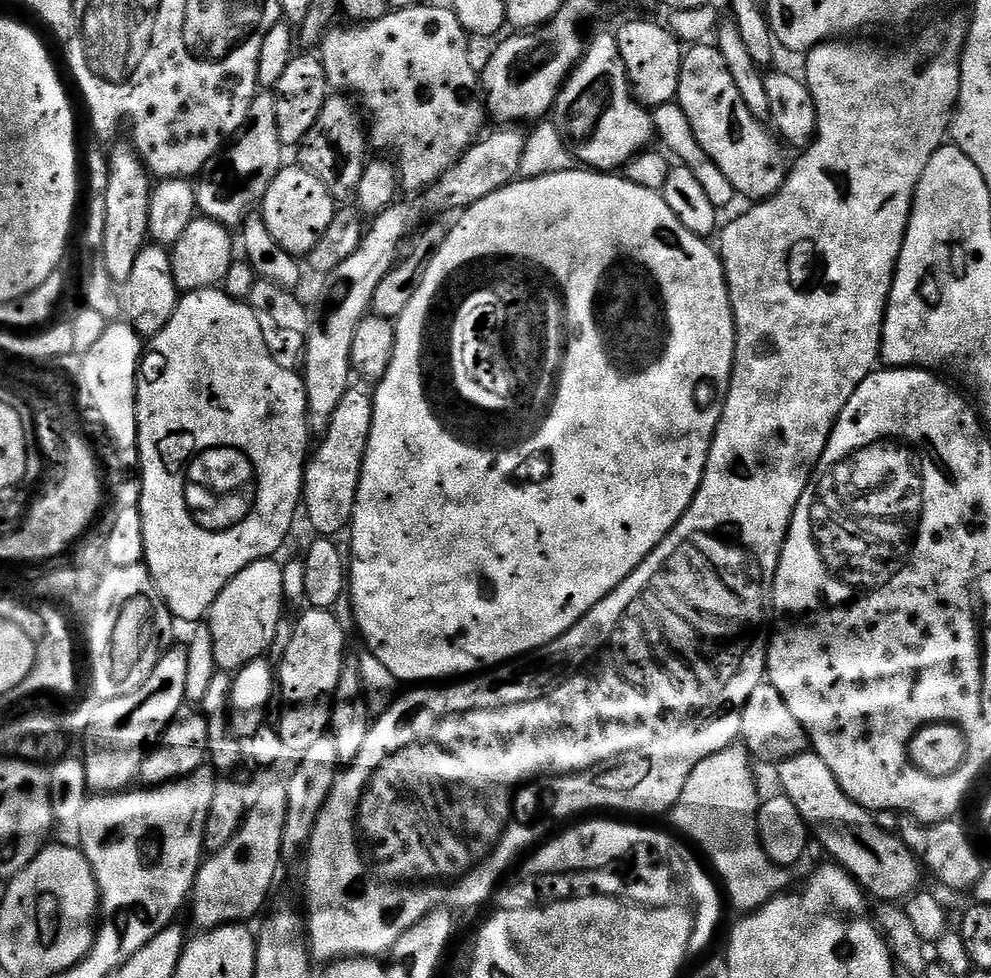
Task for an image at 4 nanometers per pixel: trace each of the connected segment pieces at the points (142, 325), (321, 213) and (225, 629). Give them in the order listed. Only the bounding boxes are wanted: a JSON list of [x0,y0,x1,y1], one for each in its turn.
[[118,243,178,338],[262,163,338,258],[206,559,286,674]]

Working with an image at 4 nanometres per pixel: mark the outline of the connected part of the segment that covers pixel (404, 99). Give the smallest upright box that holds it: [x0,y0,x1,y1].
[318,2,486,188]

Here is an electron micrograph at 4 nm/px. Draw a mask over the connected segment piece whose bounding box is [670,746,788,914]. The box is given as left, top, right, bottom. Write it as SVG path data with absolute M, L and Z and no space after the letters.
M731 746L723 748L722 751L708 756L690 774L686 786L682 790L680 800L676 807L671 809L670 816L676 819L676 824L688 836L693 836L702 847L708 851L712 859L711 867L716 867L715 875L722 881L726 889L726 896L732 899L736 908L741 908L741 913L747 914L757 911L764 904L767 904L773 896L781 893L788 884L787 871L781 870L769 860L760 845L760 838L756 834L756 814L762 803L761 797L756 797L756 780L752 777L753 757L747 748L743 746Z

